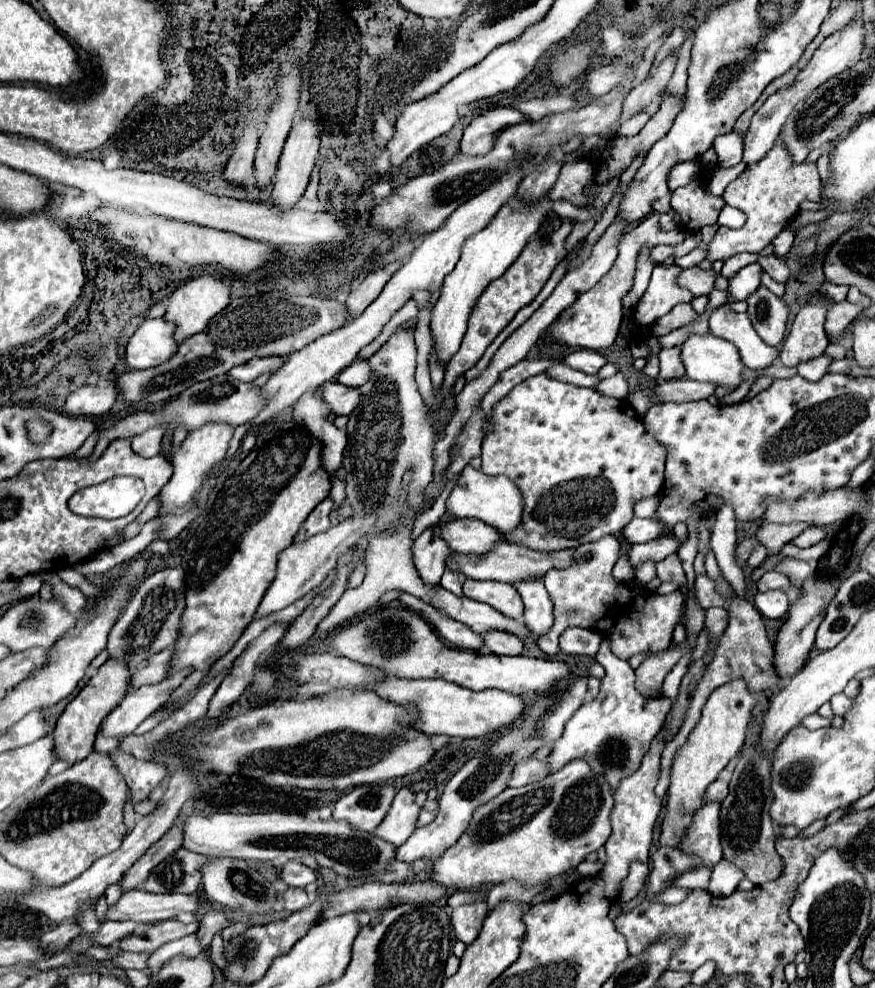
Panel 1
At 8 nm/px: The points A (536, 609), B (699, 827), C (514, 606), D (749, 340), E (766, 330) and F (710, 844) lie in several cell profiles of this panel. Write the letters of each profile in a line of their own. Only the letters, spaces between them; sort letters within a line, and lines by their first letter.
A
B F
C
D
E

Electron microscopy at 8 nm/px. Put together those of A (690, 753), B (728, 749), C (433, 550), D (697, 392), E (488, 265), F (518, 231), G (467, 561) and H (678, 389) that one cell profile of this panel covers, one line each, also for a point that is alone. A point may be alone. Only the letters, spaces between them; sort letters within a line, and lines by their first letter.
A B
C
D H
E F
G

